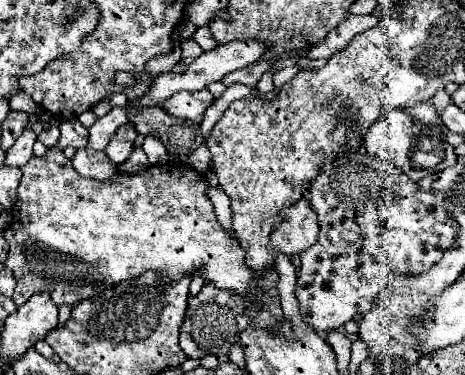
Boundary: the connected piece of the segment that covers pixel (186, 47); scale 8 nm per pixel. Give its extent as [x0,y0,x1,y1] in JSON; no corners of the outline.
[182,40,200,64]

